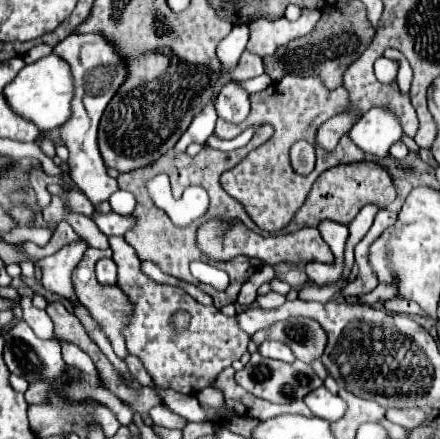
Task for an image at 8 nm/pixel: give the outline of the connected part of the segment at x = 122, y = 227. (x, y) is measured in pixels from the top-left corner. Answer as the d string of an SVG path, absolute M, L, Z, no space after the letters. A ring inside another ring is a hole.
M95 213L95 223L107 237L113 237L113 235L123 237L129 229L133 229L137 225L137 217L135 215L119 215L119 213L107 213L107 215Z

